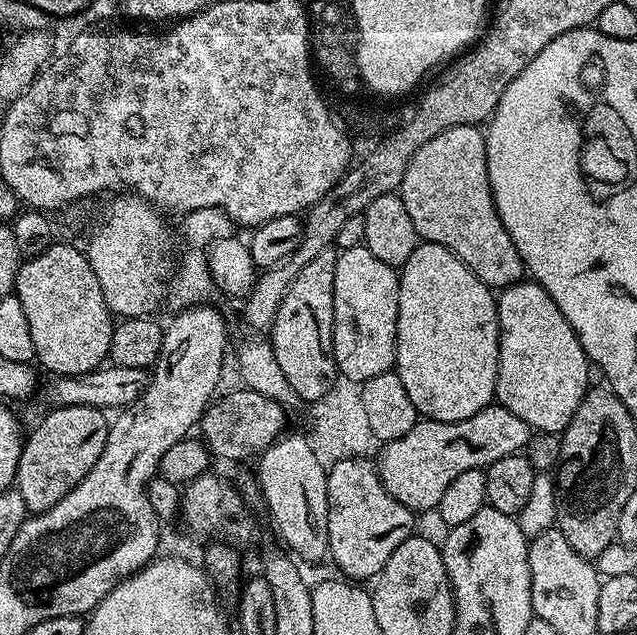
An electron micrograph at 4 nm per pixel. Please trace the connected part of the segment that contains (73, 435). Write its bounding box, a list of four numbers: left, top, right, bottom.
[16,404,110,513]

